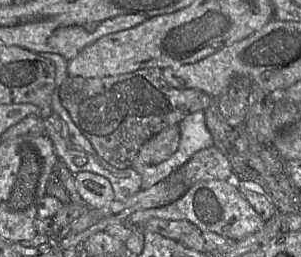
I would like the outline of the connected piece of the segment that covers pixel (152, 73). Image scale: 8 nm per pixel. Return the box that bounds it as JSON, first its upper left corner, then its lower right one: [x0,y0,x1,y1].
[59,67,213,169]

